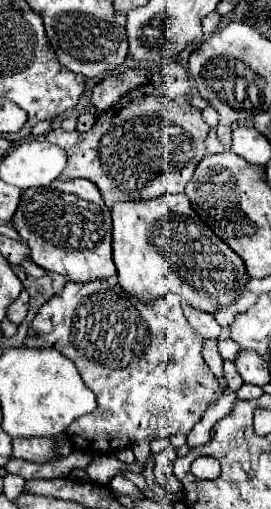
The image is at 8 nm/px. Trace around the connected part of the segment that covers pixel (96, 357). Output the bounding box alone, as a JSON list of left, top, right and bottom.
[24,280,220,452]

